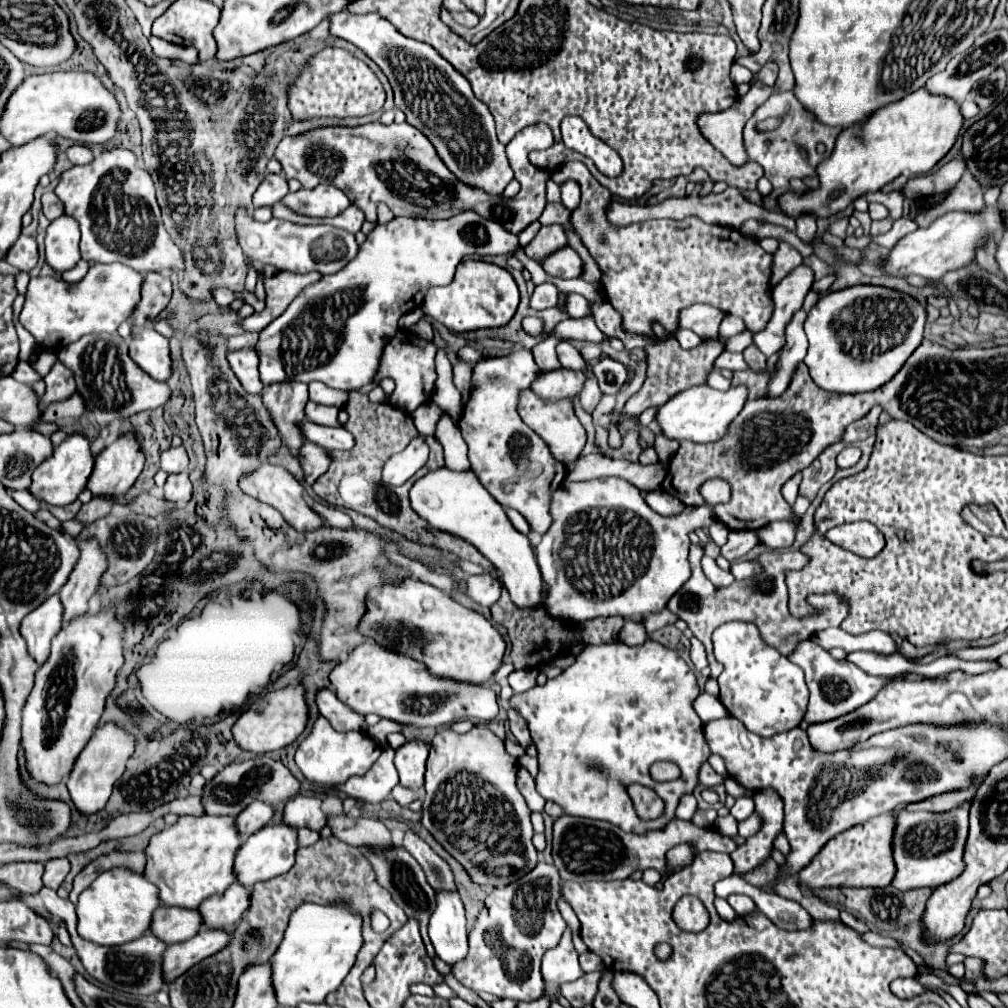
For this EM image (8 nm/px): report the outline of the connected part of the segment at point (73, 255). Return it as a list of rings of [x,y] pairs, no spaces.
[[[60,216],[52,220],[46,234],[46,264],[56,274],[72,270],[80,260],[78,242],[78,222],[70,220],[70,216]]]

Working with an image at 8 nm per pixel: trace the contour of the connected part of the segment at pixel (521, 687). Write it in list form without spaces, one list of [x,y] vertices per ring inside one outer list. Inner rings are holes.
[[[538,668],[514,670],[514,672],[508,676],[508,682],[510,682],[513,692],[520,694],[520,692],[526,692],[526,690],[530,690],[530,688],[536,686],[536,676],[538,676]]]

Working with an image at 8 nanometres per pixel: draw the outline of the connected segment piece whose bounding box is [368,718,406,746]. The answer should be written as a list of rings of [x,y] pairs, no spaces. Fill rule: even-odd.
[[[382,718],[378,724],[370,726],[370,728],[368,728],[368,732],[370,732],[370,736],[374,736],[374,740],[378,740],[378,744],[380,744],[380,746],[384,746],[384,744],[386,744],[386,736],[388,736],[390,732],[404,730],[404,728],[406,728],[406,726],[404,726],[404,724],[400,724],[400,722],[394,722],[394,720]]]

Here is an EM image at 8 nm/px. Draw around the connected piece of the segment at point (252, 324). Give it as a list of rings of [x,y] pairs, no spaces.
[[[278,272],[272,278],[264,278],[264,290],[266,290],[266,308],[262,312],[255,312],[250,318],[244,318],[238,322],[238,326],[244,332],[260,332],[266,328],[274,318],[278,318],[284,308],[290,306],[290,302],[310,284],[314,284],[320,278],[318,272],[308,274],[290,274],[290,272]]]

